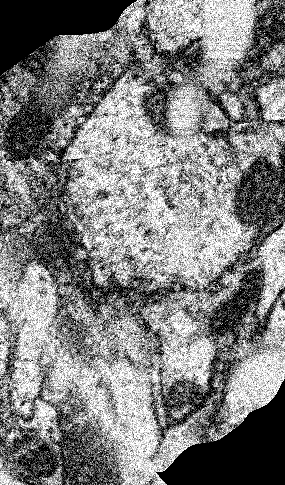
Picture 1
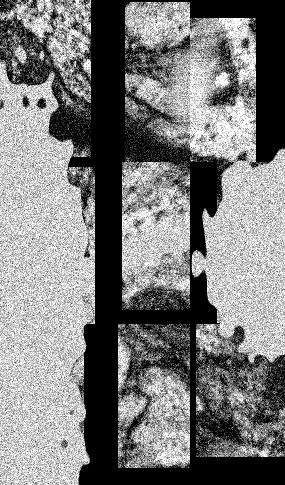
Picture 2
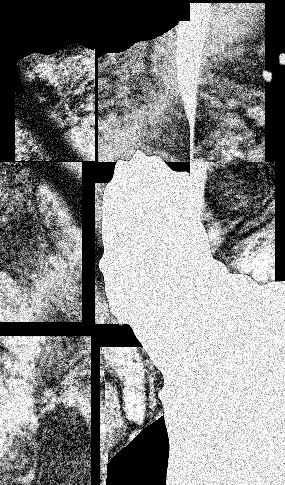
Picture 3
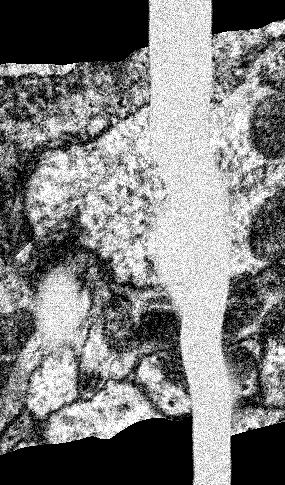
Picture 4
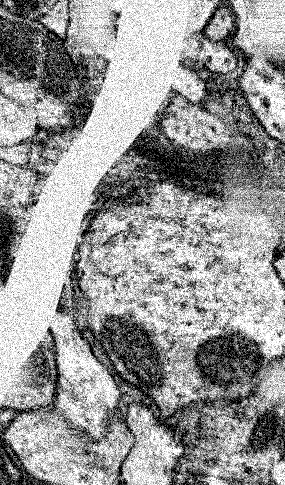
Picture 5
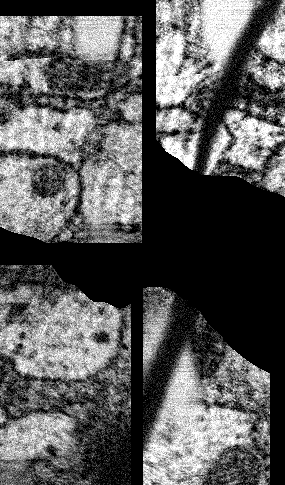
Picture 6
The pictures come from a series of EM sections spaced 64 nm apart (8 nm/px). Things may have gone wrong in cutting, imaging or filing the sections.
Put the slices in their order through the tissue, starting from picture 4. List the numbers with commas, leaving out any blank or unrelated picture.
4, 2, 5, 6, 1, 3

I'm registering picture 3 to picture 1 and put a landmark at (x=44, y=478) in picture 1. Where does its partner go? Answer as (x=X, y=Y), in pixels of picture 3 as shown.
(x=12, y=475)

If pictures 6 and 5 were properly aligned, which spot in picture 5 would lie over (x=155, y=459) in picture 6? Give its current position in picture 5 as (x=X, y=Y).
(x=222, y=299)

